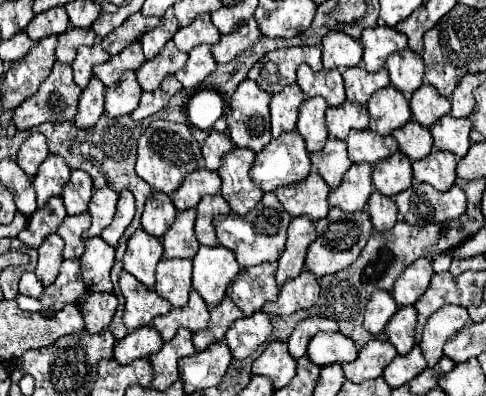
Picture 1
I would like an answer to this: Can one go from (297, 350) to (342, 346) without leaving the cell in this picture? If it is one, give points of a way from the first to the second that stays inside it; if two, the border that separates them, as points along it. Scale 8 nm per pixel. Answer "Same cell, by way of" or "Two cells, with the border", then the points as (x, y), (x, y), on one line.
Two cells, with the border (305, 356), (305, 354), (307, 353), (307, 346), (309, 345), (311, 338), (313, 338), (315, 334), (323, 332), (333, 333), (338, 331)

